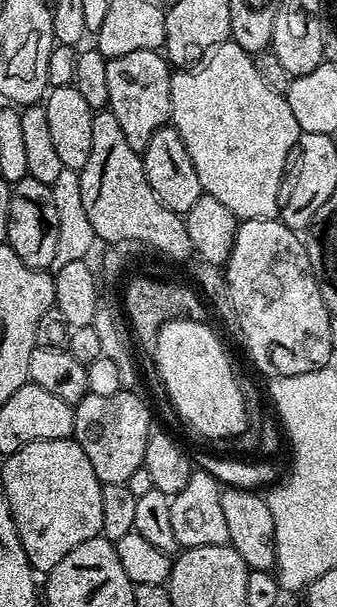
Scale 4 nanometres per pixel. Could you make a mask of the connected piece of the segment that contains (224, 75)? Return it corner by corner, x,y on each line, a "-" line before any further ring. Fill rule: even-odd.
228,41
215,48
194,69
176,70
171,76
171,118
169,123
181,133
181,141
185,141
185,149
189,149
189,157
193,157
193,169
197,169
197,181
201,181
204,192
213,196
217,201
221,201
221,205
225,205
225,209
234,213
236,220
273,219
280,214
281,188
285,183
285,172
289,166
291,150
298,143
301,132
297,120
293,117
293,109
289,109
286,98
273,93
273,89
267,88
261,82
261,77
255,68
252,52
241,49
241,45
237,45
234,41

